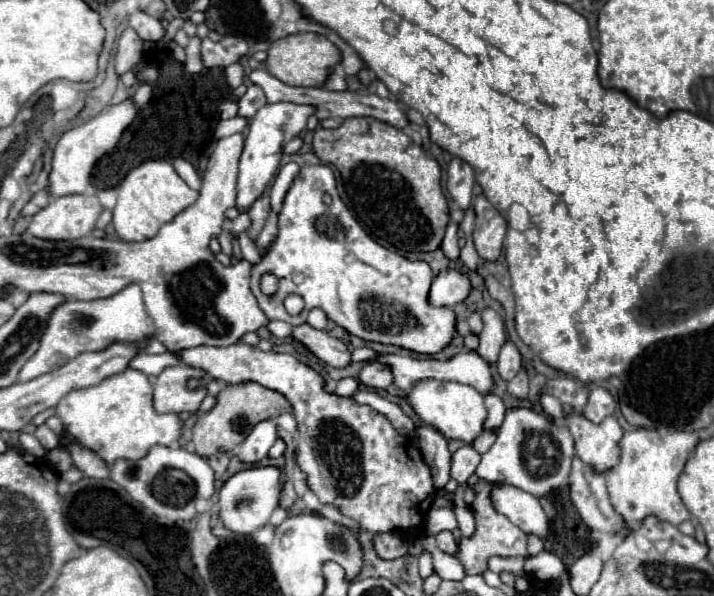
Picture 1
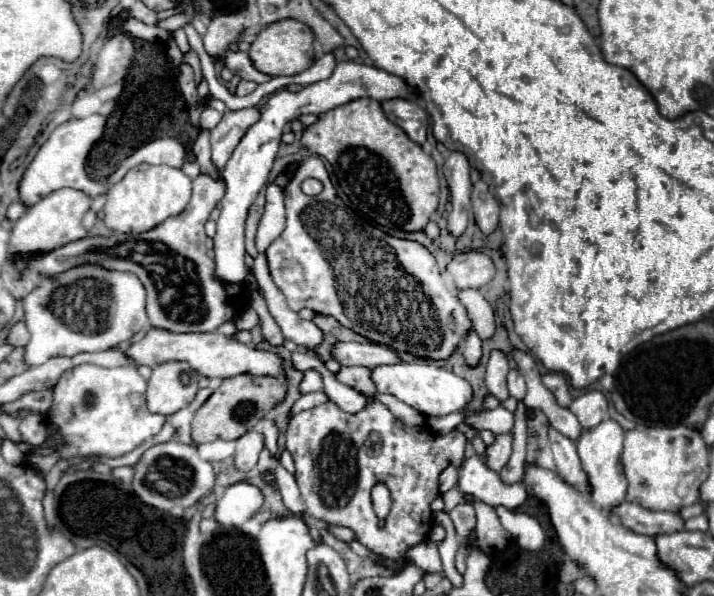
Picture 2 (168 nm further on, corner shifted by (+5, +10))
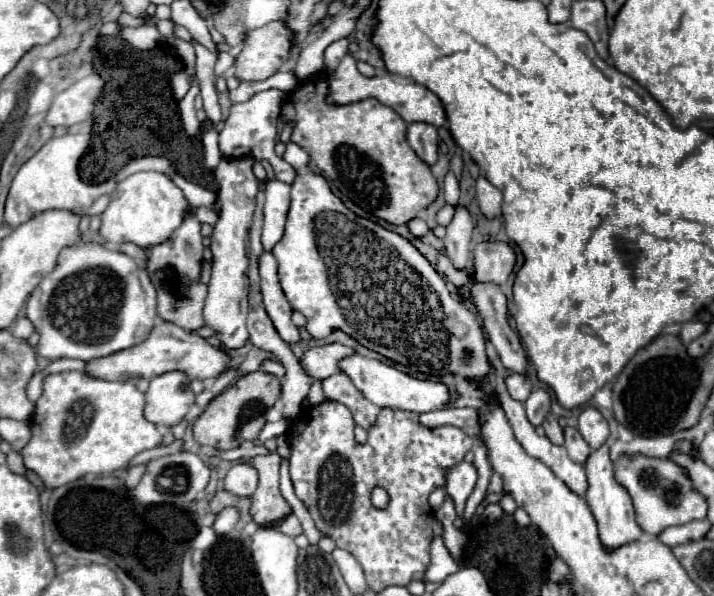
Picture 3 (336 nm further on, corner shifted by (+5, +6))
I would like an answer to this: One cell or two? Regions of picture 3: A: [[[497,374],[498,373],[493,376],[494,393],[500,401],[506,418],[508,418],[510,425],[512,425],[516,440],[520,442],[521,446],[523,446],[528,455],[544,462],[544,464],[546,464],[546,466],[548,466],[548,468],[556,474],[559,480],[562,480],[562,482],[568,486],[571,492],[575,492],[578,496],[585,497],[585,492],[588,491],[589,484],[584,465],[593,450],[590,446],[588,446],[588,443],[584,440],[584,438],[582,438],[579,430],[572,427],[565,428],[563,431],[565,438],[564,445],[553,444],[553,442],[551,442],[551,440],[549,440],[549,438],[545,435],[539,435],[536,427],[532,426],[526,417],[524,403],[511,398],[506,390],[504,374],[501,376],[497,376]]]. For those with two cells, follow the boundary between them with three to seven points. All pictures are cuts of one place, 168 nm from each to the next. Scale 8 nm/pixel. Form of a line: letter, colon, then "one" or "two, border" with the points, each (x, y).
A: two, border (564, 445), (567, 454), (574, 461), (583, 465)

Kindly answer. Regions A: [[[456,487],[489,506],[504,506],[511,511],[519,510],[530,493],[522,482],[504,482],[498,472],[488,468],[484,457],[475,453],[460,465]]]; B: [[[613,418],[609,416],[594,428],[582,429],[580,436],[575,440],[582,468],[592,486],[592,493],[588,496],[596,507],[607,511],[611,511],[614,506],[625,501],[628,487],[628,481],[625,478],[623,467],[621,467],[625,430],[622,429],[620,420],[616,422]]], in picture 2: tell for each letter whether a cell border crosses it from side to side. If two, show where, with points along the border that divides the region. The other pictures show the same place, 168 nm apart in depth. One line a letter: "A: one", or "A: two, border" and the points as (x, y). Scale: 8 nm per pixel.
A: one
B: one

